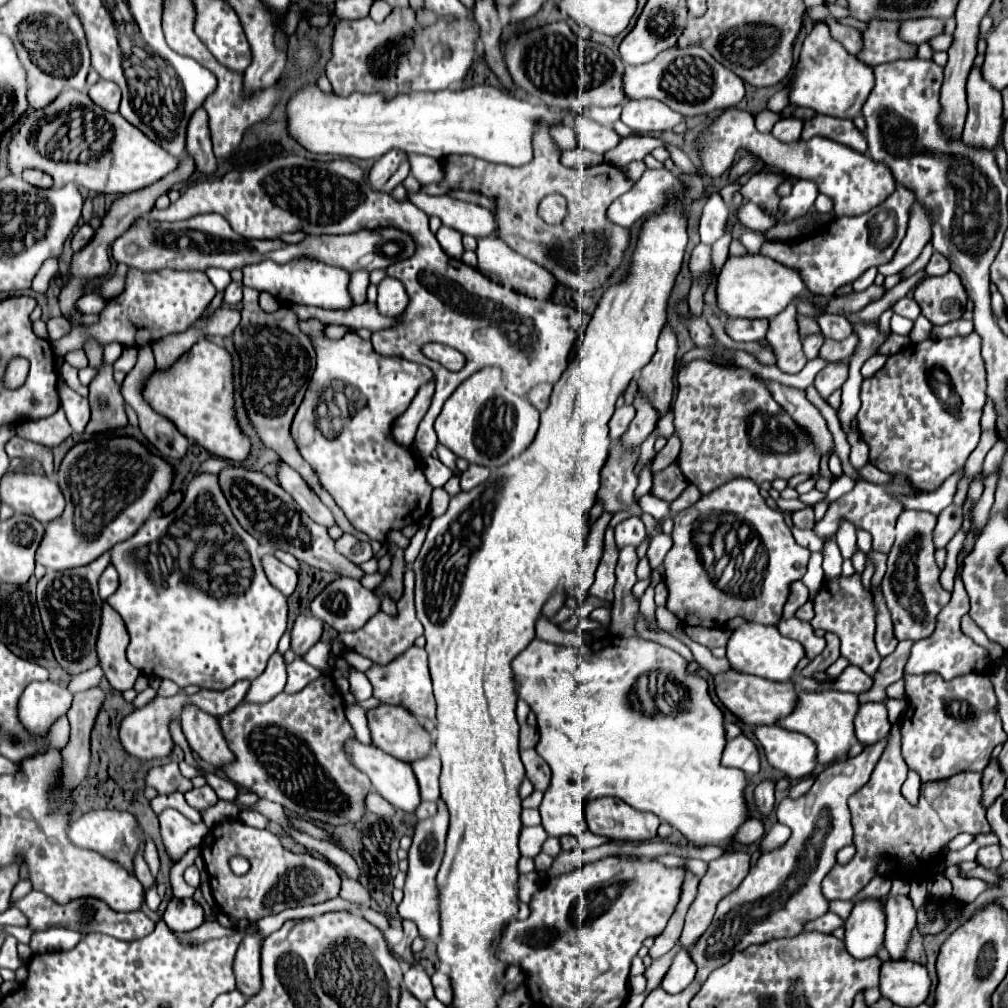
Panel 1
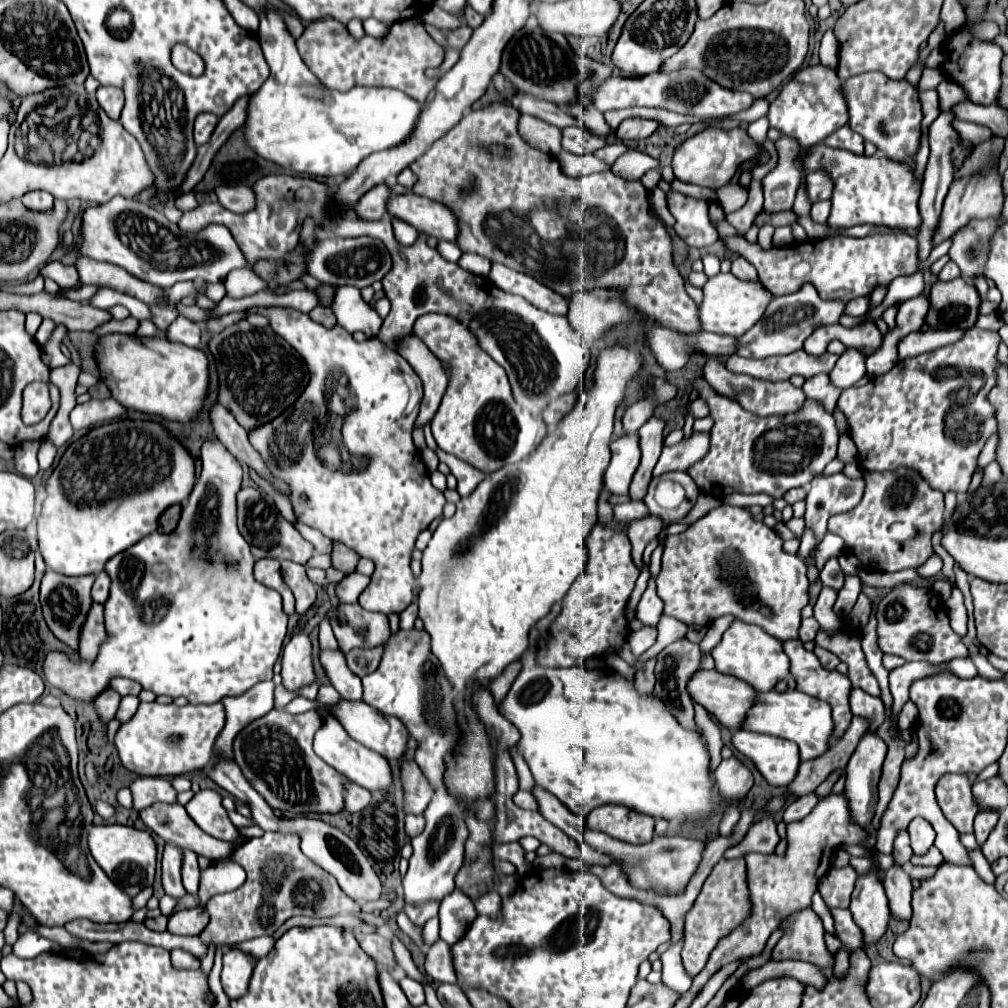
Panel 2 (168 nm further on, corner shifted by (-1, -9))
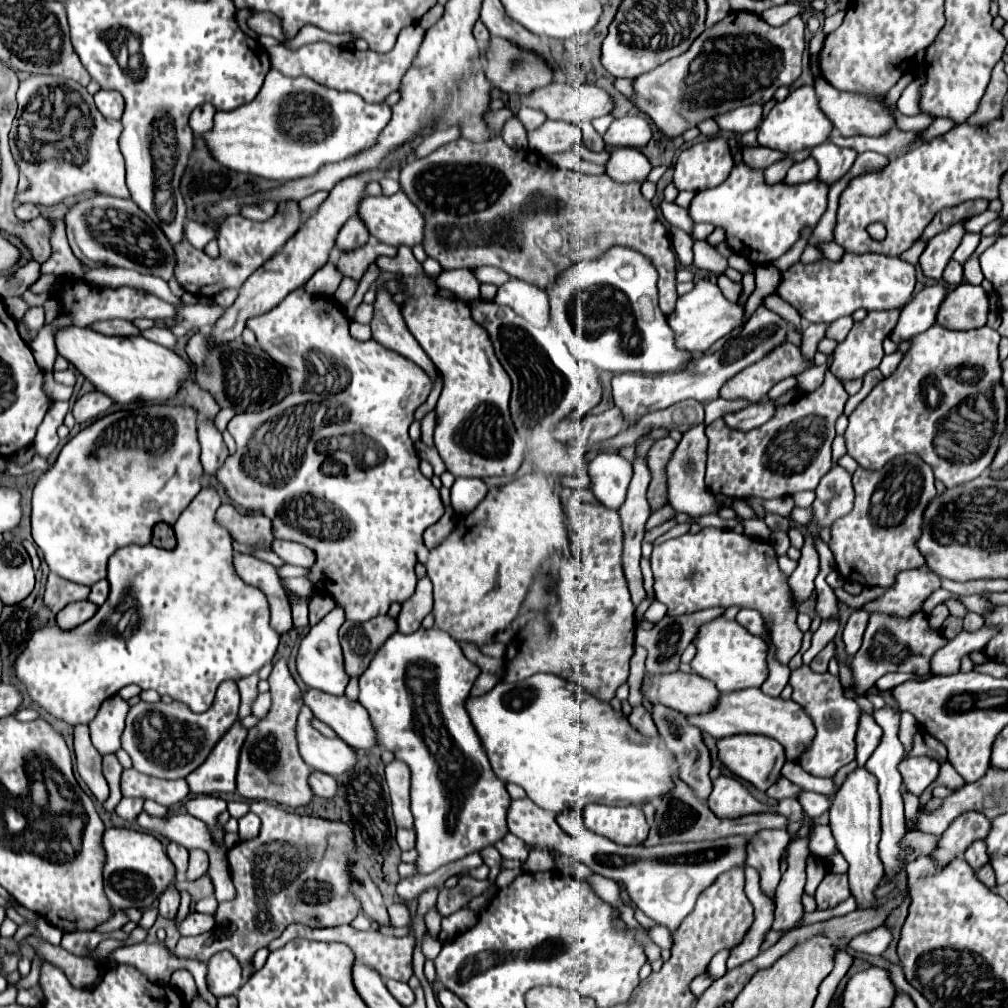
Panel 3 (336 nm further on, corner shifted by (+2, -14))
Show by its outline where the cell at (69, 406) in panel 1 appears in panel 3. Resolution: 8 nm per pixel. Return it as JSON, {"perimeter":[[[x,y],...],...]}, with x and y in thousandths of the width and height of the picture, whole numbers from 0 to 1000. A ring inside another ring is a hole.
{"perimeter":[[[96,387],[80,393],[72,401],[72,413],[74,413],[76,421],[96,417],[96,415],[104,413],[108,407],[110,407],[110,395],[100,391],[100,389],[96,389]]]}

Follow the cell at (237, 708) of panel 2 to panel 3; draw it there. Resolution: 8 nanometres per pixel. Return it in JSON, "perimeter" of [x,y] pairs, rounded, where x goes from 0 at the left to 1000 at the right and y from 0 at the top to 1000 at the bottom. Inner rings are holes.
{"perimeter":[[[235,716],[221,728],[215,740],[209,744],[207,752],[191,764],[184,774],[193,788],[213,788],[213,786],[231,786],[233,784],[233,768],[239,738],[245,730],[245,722]]]}

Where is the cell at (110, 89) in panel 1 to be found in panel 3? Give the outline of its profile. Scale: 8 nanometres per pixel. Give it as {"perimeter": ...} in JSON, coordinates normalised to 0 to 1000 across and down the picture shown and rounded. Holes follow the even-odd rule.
{"perimeter":[[[98,89],[94,93],[94,103],[104,117],[112,117],[112,119],[118,119],[124,107],[122,95],[116,89]]]}

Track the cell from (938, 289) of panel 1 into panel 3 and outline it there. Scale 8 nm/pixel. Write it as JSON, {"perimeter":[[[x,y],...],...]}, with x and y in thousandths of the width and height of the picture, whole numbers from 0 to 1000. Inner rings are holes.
{"perimeter":[[[953,282],[943,288],[930,310],[930,321],[941,327],[965,327],[979,321],[981,302],[973,284]]]}

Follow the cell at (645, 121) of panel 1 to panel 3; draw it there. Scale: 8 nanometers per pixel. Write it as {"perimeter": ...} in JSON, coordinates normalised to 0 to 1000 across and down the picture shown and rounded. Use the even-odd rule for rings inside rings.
{"perimeter":[[[618,115],[604,125],[598,139],[602,145],[608,145],[608,147],[618,147],[618,145],[638,147],[646,139],[646,125],[636,115],[628,115],[628,117]]]}

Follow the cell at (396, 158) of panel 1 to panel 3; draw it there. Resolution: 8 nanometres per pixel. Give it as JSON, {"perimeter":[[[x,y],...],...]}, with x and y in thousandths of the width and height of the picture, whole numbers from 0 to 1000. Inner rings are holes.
{"perimeter":[[[350,214],[336,228],[332,242],[334,242],[336,248],[350,248],[350,246],[364,242],[364,238],[366,238],[366,228],[364,228],[362,220],[358,220],[356,214]]]}

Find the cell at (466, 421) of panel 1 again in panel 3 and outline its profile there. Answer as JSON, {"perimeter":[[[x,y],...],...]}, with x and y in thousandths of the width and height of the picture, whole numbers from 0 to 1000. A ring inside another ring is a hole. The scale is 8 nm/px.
{"perimeter":[[[396,244],[392,256],[376,254],[372,262],[384,270],[400,272],[402,290],[408,294],[400,304],[406,329],[426,351],[439,375],[439,387],[432,403],[432,442],[449,472],[509,472],[523,452],[523,438],[513,431],[505,411],[507,377],[491,355],[485,333],[467,315],[465,304],[457,298],[432,294],[432,282],[420,272],[408,244]]]}

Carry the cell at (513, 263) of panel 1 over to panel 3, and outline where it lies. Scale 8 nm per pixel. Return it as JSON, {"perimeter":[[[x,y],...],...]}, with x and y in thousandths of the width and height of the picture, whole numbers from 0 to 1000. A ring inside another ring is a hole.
{"perimeter":[[[505,278],[495,284],[491,300],[509,306],[515,313],[523,315],[531,323],[545,321],[545,294],[541,288],[517,278]]]}

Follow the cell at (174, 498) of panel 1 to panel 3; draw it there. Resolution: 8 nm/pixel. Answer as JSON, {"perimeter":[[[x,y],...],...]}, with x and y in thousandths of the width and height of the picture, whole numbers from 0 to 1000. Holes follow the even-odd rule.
{"perimeter":[[[158,518],[154,524],[152,524],[152,536],[150,536],[154,542],[158,544],[166,544],[170,546],[174,542],[174,528],[172,528],[172,522],[164,520],[164,518]]]}

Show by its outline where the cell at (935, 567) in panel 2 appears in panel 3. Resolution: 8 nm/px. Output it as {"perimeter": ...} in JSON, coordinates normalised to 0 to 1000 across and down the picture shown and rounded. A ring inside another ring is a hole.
{"perimeter":[[[898,565],[890,569],[890,575],[882,587],[874,593],[858,599],[860,607],[886,607],[890,611],[902,611],[914,605],[920,591],[932,583],[932,571],[918,565]]]}

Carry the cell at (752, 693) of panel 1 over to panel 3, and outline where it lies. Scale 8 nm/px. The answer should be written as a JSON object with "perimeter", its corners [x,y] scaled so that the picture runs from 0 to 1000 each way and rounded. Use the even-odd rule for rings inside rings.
{"perimeter":[[[658,669],[658,671],[640,671],[640,685],[644,688],[644,696],[660,698],[668,704],[686,708],[699,708],[709,702],[711,690],[715,687],[701,673],[693,673],[691,669]]]}

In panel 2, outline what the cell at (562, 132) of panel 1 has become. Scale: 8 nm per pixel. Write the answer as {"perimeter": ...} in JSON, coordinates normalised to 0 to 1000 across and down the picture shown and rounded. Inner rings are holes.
{"perimeter":[[[516,114],[516,118],[514,118],[514,132],[528,146],[538,148],[540,152],[554,154],[558,150],[558,146],[556,146],[556,128],[548,126],[546,122],[538,120],[536,116]]]}

